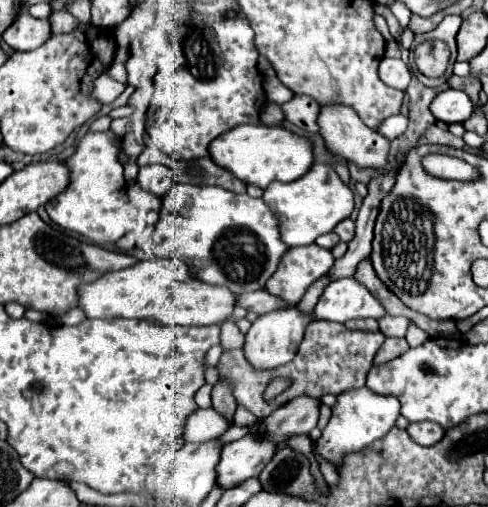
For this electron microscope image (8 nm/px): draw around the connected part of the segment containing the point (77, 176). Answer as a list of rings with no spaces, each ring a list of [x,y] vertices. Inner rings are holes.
[[[111,130],[105,132],[87,132],[77,152],[67,160],[67,166],[71,168],[71,182],[69,186],[53,198],[45,210],[49,218],[73,232],[83,234],[93,244],[105,244],[105,242],[117,242],[123,238],[135,222],[137,210],[129,204],[125,180],[123,180],[123,166],[119,162],[119,144],[117,136]]]

